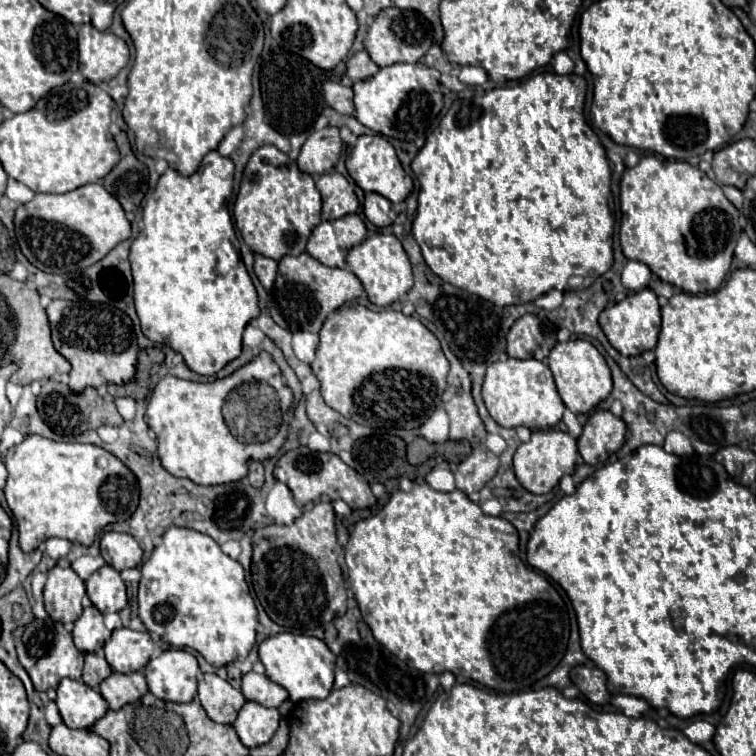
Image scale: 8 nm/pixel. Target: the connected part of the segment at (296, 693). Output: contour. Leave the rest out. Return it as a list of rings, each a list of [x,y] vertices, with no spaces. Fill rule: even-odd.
[[[291,632],[269,636],[259,644],[259,660],[265,666],[265,676],[271,682],[283,686],[289,692],[291,702],[301,702],[309,698],[319,698],[319,700],[327,698],[333,688],[335,658],[333,652],[319,638],[291,634]]]

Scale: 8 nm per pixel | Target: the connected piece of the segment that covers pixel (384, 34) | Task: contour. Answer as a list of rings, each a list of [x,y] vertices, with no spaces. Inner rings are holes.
[[[385,8],[375,16],[375,22],[369,26],[365,36],[365,50],[369,58],[377,66],[391,66],[395,62],[417,62],[431,46],[431,24],[413,10],[399,10],[399,8]]]

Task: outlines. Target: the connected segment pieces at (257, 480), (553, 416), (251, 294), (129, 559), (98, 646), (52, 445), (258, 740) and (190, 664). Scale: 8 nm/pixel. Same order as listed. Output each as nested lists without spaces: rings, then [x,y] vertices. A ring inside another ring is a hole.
[[[251,462],[249,464],[249,484],[253,486],[253,488],[261,488],[263,486],[263,466],[259,464],[259,462]]]
[[[507,358],[507,360],[493,362],[487,368],[481,396],[491,418],[503,428],[527,426],[529,430],[547,430],[553,428],[565,412],[565,404],[557,394],[549,366],[535,358],[529,360]]]
[[[217,150],[209,152],[199,170],[191,176],[179,176],[175,170],[167,168],[167,172],[159,178],[157,182],[157,188],[155,192],[149,196],[149,200],[145,202],[145,208],[143,208],[143,230],[139,232],[139,236],[133,240],[131,244],[131,254],[129,254],[129,262],[131,262],[131,270],[133,270],[133,298],[135,298],[135,310],[137,310],[137,316],[141,320],[141,330],[143,334],[157,342],[157,344],[165,344],[169,348],[173,348],[177,354],[183,356],[183,362],[187,364],[189,370],[201,374],[201,376],[215,376],[223,366],[227,366],[231,360],[235,360],[239,354],[241,354],[241,336],[243,336],[243,330],[245,326],[257,318],[259,314],[259,306],[257,306],[257,292],[255,292],[255,286],[247,274],[247,268],[241,260],[241,254],[239,254],[239,240],[233,232],[233,224],[231,224],[231,214],[229,214],[229,208],[227,208],[227,200],[233,192],[233,162],[229,158],[223,158],[217,154]]]
[[[111,530],[101,538],[101,556],[109,566],[121,572],[125,568],[135,568],[143,558],[143,550],[133,536]]]
[[[95,606],[85,608],[83,614],[77,618],[73,628],[73,642],[77,650],[83,654],[89,652],[101,654],[105,644],[105,626],[103,626],[103,614]]]
[[[33,434],[25,436],[21,444],[9,448],[3,462],[7,468],[7,484],[3,492],[19,528],[19,548],[25,552],[35,550],[41,542],[45,542],[51,536],[91,546],[95,534],[101,528],[113,522],[125,522],[135,512],[139,502],[137,480],[131,474],[131,470],[113,454],[93,444],[77,444],[77,442],[65,444]]]
[[[247,702],[239,710],[239,716],[233,722],[233,726],[237,730],[239,740],[247,748],[255,748],[267,744],[273,738],[273,734],[279,728],[279,720],[281,712],[277,708],[267,708],[257,702]]]
[[[163,650],[145,666],[149,692],[165,702],[185,704],[197,694],[197,660],[185,650]]]

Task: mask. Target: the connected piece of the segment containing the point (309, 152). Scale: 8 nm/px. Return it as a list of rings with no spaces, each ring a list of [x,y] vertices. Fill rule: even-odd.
[[[327,126],[323,130],[311,132],[307,142],[301,148],[297,158],[299,170],[307,174],[325,174],[333,170],[343,150],[343,142],[339,138],[339,128]]]

